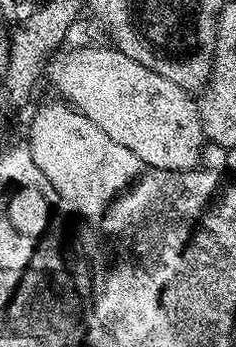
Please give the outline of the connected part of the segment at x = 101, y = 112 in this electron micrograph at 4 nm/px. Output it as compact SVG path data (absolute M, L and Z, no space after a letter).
M70 46L49 57L45 75L48 80L50 76L55 90L62 95L59 97L96 122L112 142L132 150L151 170L186 172L199 167L204 137L195 97L176 86L176 82L160 78L156 70L132 62L118 48L94 47Z

